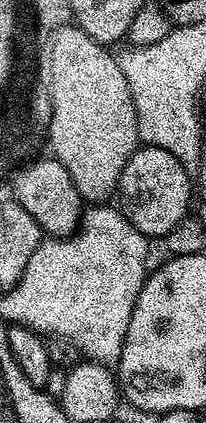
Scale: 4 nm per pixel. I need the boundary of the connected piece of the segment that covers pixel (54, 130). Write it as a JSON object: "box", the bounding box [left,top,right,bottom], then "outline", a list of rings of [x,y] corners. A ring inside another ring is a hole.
{"box":[42,23,140,202],"outline":[[[74,23],[54,29],[42,58],[50,68],[52,120],[49,144],[54,159],[69,170],[69,178],[87,202],[107,202],[116,195],[125,162],[140,143],[137,114],[129,94],[129,82],[106,44],[98,44]]]}

